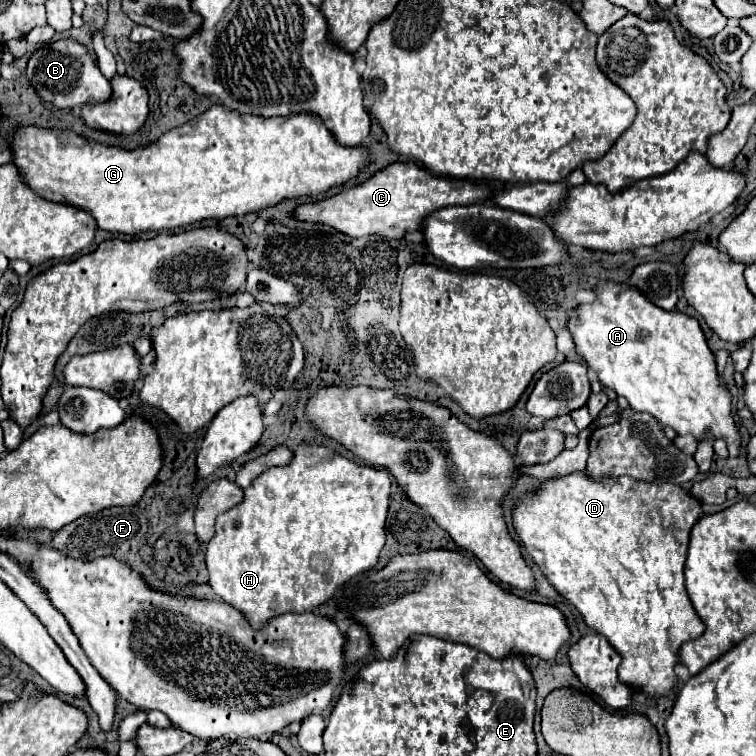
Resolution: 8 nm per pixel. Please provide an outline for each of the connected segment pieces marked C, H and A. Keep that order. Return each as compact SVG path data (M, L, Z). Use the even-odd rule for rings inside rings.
M391 163L385 169L371 175L367 181L345 189L329 199L299 205L293 211L293 217L309 223L323 223L331 229L351 235L351 237L367 237L379 235L385 239L399 239L409 231L419 231L423 227L423 219L435 209L449 205L471 205L477 201L489 201L491 193L483 185L475 185L465 179L449 179L439 177L417 163Z
M307 443L307 447L297 447L293 461L285 467L271 467L269 471L261 473L255 483L251 483L251 487L247 487L245 491L245 499L235 505L233 509L229 509L227 513L219 515L217 523L215 523L215 537L209 541L207 551L205 551L205 563L209 569L209 583L213 587L213 591L217 593L217 597L233 607L237 607L253 627L263 627L269 619L283 615L283 613L305 613L315 609L317 605L325 603L335 589L339 589L343 583L347 583L351 577L371 569L377 565L377 557L379 551L385 545L385 519L387 519L387 509L389 509L389 497L391 497L391 479L387 475L387 471L383 469L375 469L371 465L359 465L339 453L335 453L333 449L325 447L325 445L317 445L317 443Z
M601 281L593 291L595 301L591 305L577 305L575 315L567 321L567 329L577 345L577 353L599 375L601 385L625 397L631 409L653 415L661 425L675 429L679 435L691 433L695 435L695 439L701 441L705 429L709 427L717 439L727 439L729 457L737 457L741 437L731 417L731 397L717 373L715 357L707 347L699 321L679 311L667 313L661 307L655 307L637 291L637 287L631 285Z

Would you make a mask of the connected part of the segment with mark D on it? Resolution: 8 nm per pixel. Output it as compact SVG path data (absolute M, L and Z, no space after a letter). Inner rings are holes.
M585 471L569 475L569 477L545 481L541 491L537 495L533 495L533 497L521 499L521 503L515 507L515 513L513 513L515 529L517 529L517 535L523 541L523 547L533 557L533 561L541 567L541 571L547 575L549 583L557 589L557 593L561 597L565 597L571 605L575 605L579 609L579 613L583 615L583 621L593 631L605 635L607 641L623 657L621 667L619 667L619 679L623 683L627 683L629 687L635 687L635 691L639 691L643 695L649 695L649 697L663 697L663 695L673 693L675 685L679 683L679 677L675 675L675 665L679 663L681 645L685 641L697 639L705 631L705 623L699 619L699 615L695 613L695 609L693 609L693 605L689 601L689 595L685 591L685 577L683 577L683 565L685 565L687 547L689 547L689 533L693 529L693 523L697 523L697 519L701 519L701 517L703 517L701 503L695 497L691 497L687 491L683 491L679 485L673 485L673 483L659 483L657 485L657 483L637 481L637 479L631 479L631 477L611 477L611 479L591 481Z

